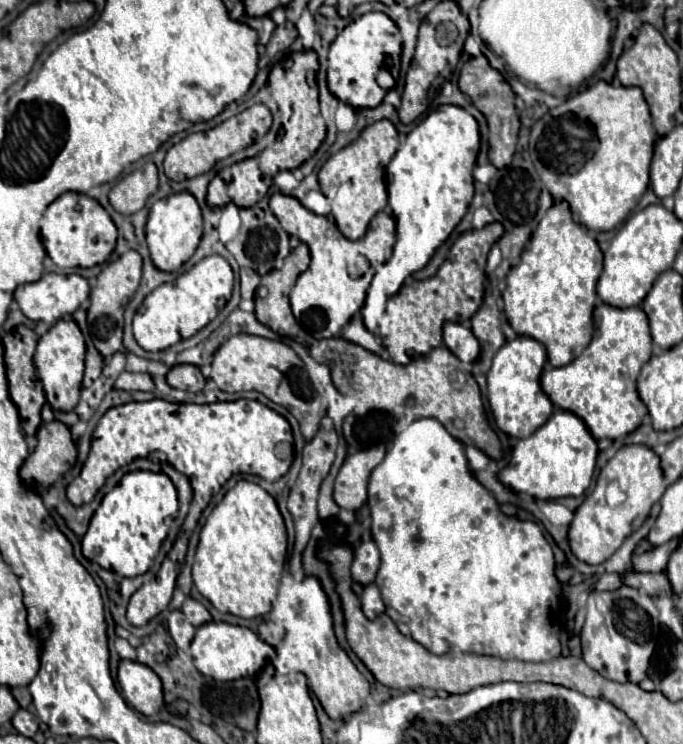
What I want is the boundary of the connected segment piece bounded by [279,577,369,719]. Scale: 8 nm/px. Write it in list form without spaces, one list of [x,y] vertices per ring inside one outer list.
[[[307,577],[301,583],[301,601],[295,605],[295,613],[285,623],[285,639],[281,643],[281,655],[291,671],[301,671],[323,709],[331,719],[343,719],[363,707],[369,695],[369,681],[357,671],[347,653],[339,647],[333,633],[333,619],[329,601],[315,577]]]

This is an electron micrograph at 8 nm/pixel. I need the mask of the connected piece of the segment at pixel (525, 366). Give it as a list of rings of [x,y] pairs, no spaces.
[[[517,335],[513,341],[507,341],[493,359],[493,365],[487,373],[487,401],[497,427],[511,437],[523,439],[531,435],[553,413],[553,403],[539,383],[545,363],[545,347],[537,339],[527,335]]]

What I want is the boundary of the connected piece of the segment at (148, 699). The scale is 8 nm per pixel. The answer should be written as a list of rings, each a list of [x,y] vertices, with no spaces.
[[[121,661],[117,671],[117,683],[131,703],[131,707],[143,715],[155,715],[163,705],[163,689],[157,673],[139,661]]]

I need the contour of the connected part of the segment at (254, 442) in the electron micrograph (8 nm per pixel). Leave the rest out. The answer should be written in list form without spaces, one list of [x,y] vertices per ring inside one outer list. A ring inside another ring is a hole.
[[[151,399],[143,403],[125,403],[111,407],[93,431],[91,451],[81,469],[81,477],[103,483],[119,467],[137,457],[149,457],[153,451],[163,451],[167,461],[187,475],[193,483],[193,505],[201,511],[223,483],[235,473],[255,475],[267,481],[277,481],[291,467],[291,457],[275,455],[279,443],[291,443],[293,433],[285,417],[271,411],[267,405],[249,399],[223,401],[211,405],[169,403]]]

